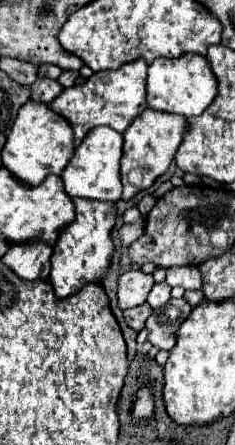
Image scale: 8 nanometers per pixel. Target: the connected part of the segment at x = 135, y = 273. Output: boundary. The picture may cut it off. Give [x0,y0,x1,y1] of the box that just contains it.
[119,269,153,309]

